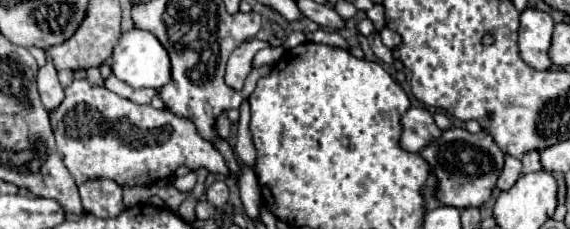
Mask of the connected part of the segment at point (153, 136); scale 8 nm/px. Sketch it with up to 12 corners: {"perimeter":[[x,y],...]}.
{"perimeter":[[75,79],[51,113],[77,185],[229,175],[167,109]]}

